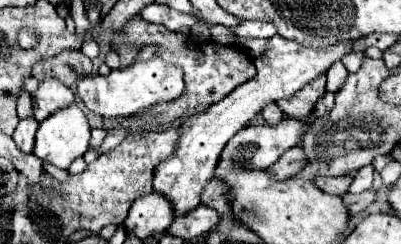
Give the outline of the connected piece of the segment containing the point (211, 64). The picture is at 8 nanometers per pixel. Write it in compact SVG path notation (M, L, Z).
M133 16L127 26L125 26L127 34L129 34L129 42L147 46L147 44L155 44L157 52L171 62L177 62L177 66L183 68L185 72L185 94L181 98L177 98L175 102L169 102L165 106L155 106L153 110L139 114L139 118L145 118L149 122L161 122L161 124L169 124L177 118L183 116L185 110L197 108L197 106L211 106L219 100L223 100L229 92L233 92L241 82L247 82L249 78L253 78L255 74L255 66L251 62L251 58L247 56L245 50L239 50L237 46L219 46L215 42L183 42L177 40L175 34L171 30L167 30L161 24L151 24L145 22L141 16Z

